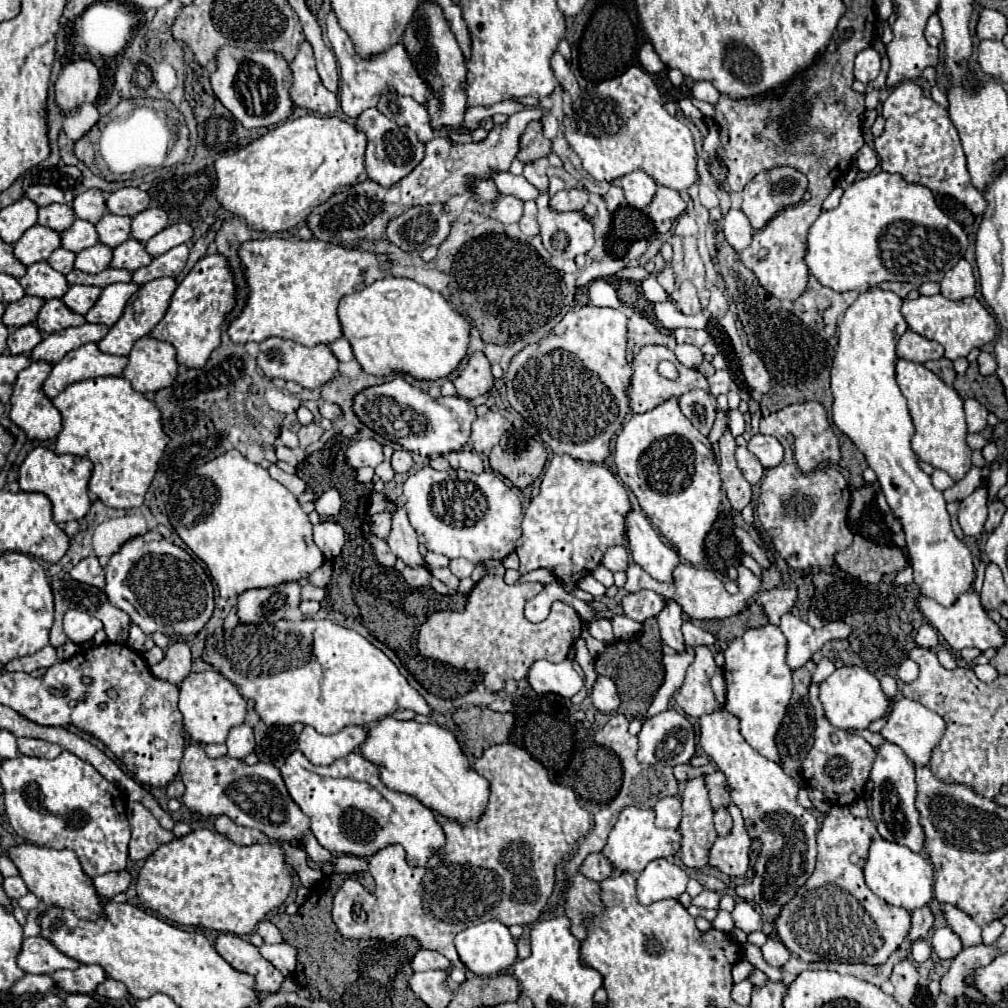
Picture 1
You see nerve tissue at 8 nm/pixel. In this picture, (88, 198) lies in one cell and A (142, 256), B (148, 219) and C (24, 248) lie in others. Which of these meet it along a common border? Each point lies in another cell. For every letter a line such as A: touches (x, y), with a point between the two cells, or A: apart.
A: apart
B: apart
C: apart

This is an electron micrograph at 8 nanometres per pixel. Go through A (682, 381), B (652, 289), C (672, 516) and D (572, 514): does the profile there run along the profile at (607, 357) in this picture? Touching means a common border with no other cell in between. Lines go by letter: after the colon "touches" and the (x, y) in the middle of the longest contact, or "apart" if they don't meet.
A: touches (629, 388)
B: apart
C: touches (618, 432)
D: touches (578, 459)

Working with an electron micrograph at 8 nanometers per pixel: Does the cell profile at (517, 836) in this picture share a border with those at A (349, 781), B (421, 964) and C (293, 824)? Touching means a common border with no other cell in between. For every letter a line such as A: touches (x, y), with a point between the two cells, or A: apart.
A: touches (405, 852)
B: touches (439, 953)
C: touches (303, 838)

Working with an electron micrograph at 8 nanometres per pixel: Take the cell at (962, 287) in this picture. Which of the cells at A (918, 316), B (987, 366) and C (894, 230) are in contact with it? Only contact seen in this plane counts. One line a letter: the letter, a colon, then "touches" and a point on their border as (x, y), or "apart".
A: touches (955, 299)
B: apart
C: touches (949, 269)

